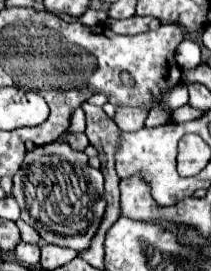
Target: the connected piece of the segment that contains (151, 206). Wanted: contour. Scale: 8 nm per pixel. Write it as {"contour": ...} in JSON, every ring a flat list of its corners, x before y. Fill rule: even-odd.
{"contour":[[142,177,120,179,120,213,134,221,156,221,156,201]]}

